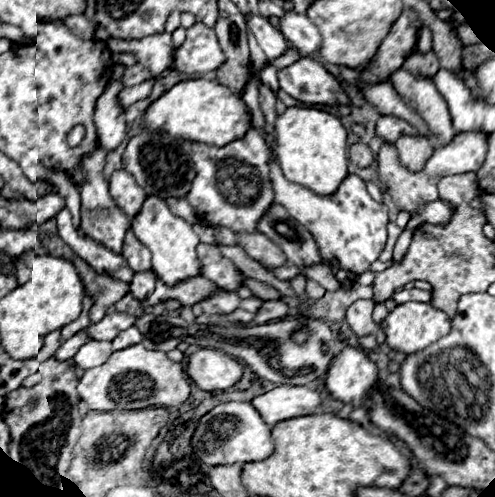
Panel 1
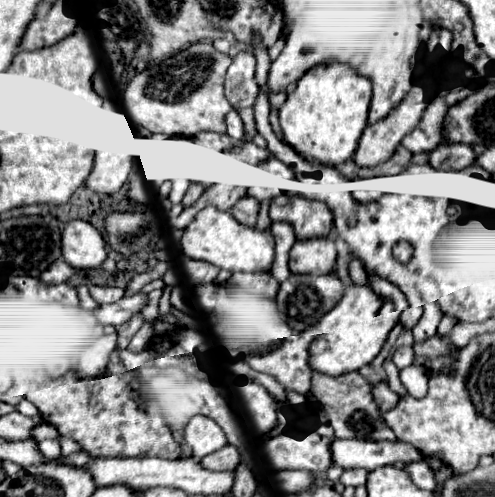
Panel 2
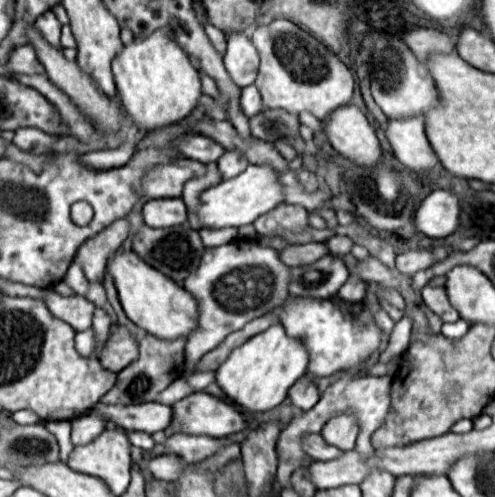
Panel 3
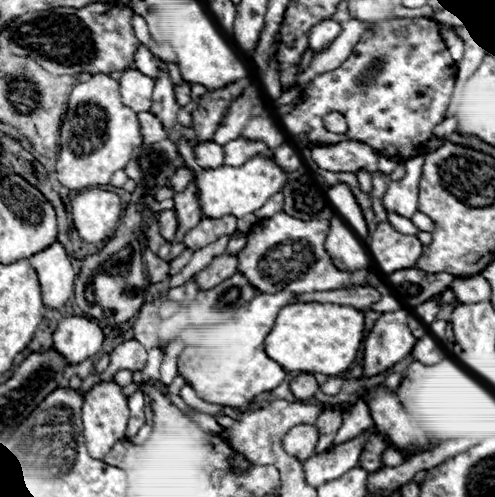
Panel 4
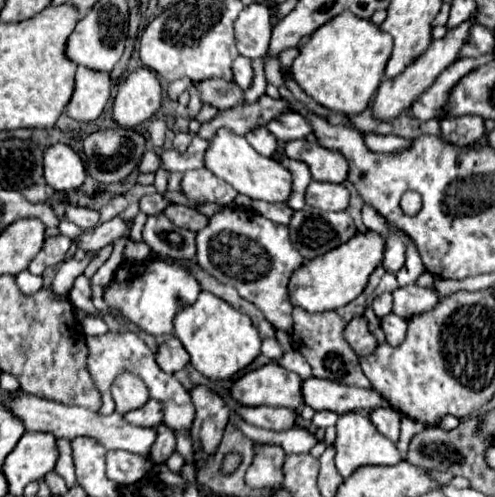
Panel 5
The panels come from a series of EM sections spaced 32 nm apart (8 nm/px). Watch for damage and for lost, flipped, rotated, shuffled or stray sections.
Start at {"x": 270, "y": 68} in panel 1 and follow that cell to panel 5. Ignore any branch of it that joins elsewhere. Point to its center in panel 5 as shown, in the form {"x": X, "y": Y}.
{"x": 274, "y": 351}

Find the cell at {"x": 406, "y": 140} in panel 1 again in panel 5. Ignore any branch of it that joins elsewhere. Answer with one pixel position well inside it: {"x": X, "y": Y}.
{"x": 130, "y": 393}

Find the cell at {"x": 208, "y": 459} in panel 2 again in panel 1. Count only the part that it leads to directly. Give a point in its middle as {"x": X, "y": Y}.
{"x": 387, "y": 127}

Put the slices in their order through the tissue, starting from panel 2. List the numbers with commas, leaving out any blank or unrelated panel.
2, 5, 3, 4, 1

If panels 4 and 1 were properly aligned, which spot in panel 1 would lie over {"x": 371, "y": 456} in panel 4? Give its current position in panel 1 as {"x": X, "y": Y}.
{"x": 425, "y": 69}

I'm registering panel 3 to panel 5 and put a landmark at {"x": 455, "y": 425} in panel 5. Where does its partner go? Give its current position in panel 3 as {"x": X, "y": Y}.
{"x": 16, "y": 419}

